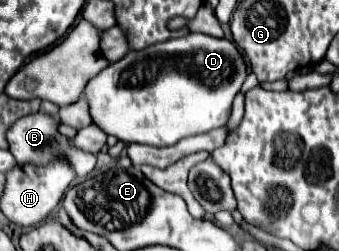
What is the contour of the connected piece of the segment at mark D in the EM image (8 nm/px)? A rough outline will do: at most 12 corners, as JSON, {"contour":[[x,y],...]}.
{"contour":[[188,33],[128,51],[84,89],[122,143],[226,125],[246,63]]}

